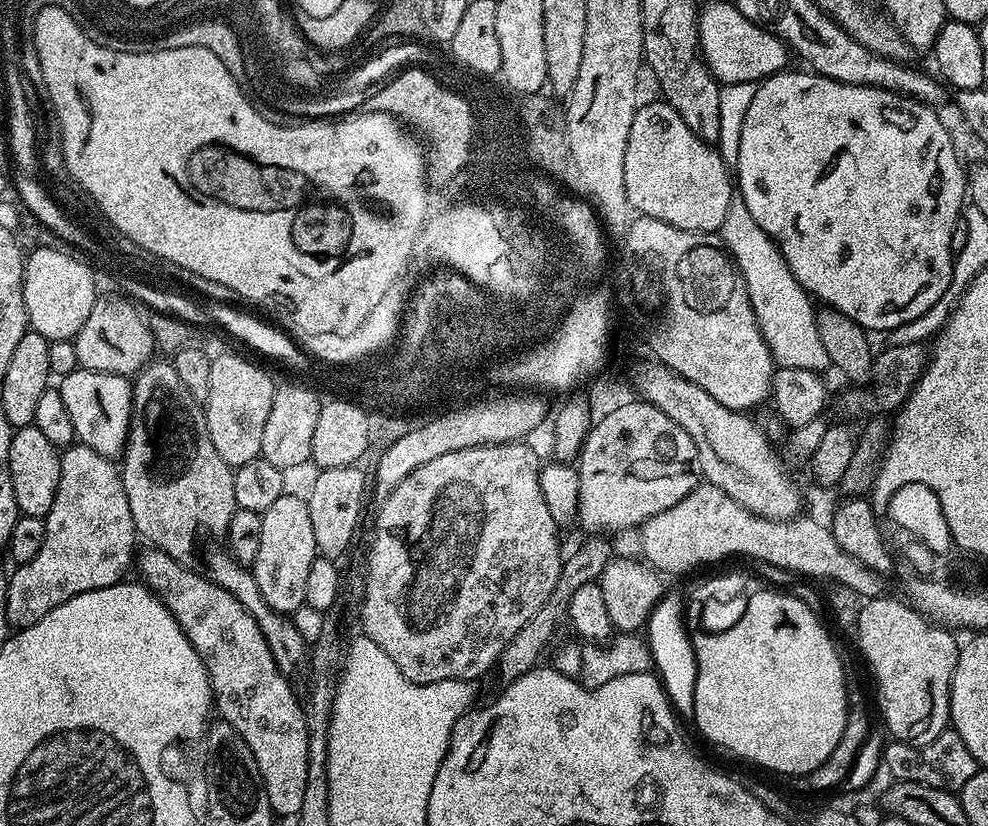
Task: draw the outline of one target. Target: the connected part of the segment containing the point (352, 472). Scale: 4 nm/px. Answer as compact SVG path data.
M360 466L325 468L315 473L316 481L306 492L310 522L314 525L314 542L319 555L339 561L348 552L356 527L360 524L360 510L364 506L364 472Z

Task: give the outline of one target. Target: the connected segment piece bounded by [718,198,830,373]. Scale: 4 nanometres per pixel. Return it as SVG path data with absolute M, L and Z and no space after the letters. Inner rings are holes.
M734 198L730 202L730 210L726 210L726 218L718 235L746 282L750 304L760 332L772 352L773 361L782 368L823 373L824 367L827 369L830 363L826 349L822 346L822 339L819 338L816 325L818 312L816 308L812 309L813 297L805 292L798 278L794 278L786 258L766 234L766 230L762 230L762 226L754 222L743 200Z

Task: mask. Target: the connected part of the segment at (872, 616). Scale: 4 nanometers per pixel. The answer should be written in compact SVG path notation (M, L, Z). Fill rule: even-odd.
M891 595L877 596L864 602L858 614L855 639L860 639L860 652L868 659L872 667L872 676L876 679L876 688L880 691L880 712L884 715L884 724L888 727L889 737L903 744L922 747L926 742L934 742L938 734L949 727L952 711L952 675L956 669L958 643L947 627L928 619L922 612L916 611L911 603L891 600Z

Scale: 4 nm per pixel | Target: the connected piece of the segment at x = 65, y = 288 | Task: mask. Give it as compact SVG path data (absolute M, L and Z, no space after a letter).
M34 247L24 261L24 301L29 329L42 334L49 342L72 340L82 330L94 306L98 289L92 272L67 251Z

